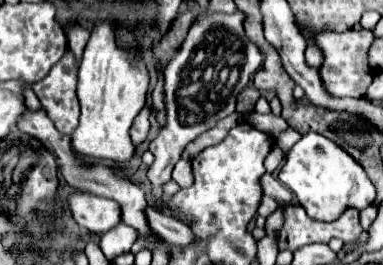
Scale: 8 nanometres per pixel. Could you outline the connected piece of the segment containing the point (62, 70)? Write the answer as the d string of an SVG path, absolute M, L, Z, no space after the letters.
M66 50L66 56L50 70L50 74L32 84L32 90L40 98L48 118L62 134L72 134L78 126L80 106L76 98L76 80L78 64L74 54Z

